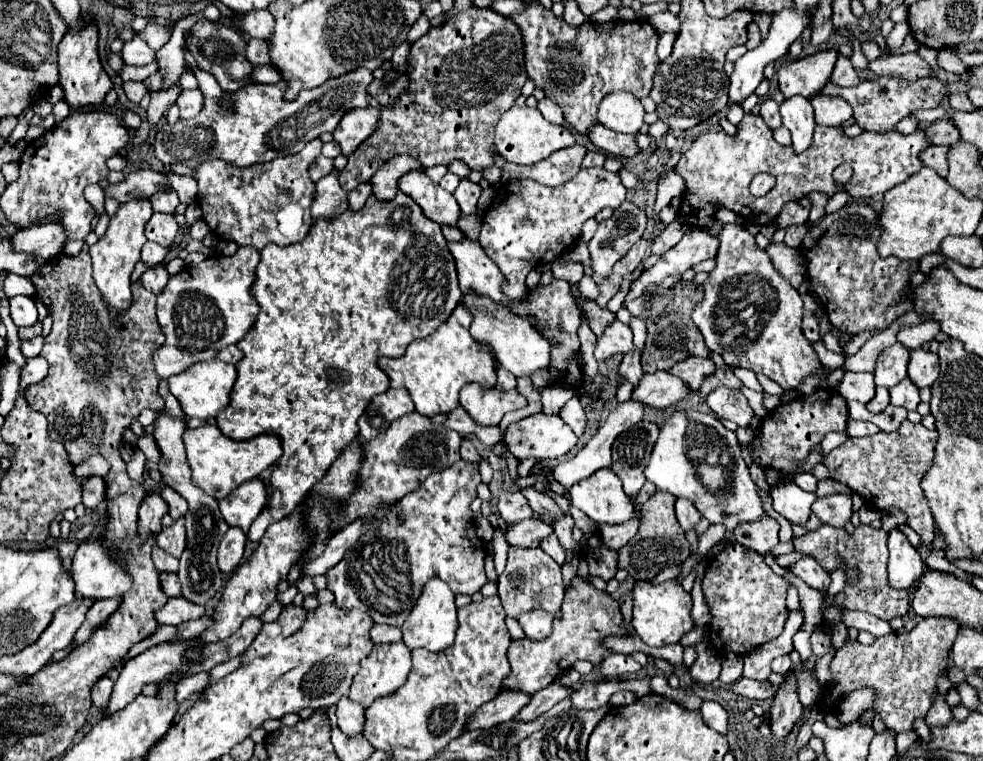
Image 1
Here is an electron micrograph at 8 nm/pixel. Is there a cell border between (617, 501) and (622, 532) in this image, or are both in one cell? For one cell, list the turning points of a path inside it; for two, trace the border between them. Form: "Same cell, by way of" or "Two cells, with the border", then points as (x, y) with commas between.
Two cells, with the border (598, 525), (624, 524), (625, 522), (631, 520), (631, 518), (634, 518), (636, 508), (633, 504), (633, 500)

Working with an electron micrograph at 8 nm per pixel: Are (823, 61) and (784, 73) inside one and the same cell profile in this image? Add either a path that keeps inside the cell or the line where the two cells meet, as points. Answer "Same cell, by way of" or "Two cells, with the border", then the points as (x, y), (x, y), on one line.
Same cell, by way of (804, 71)

